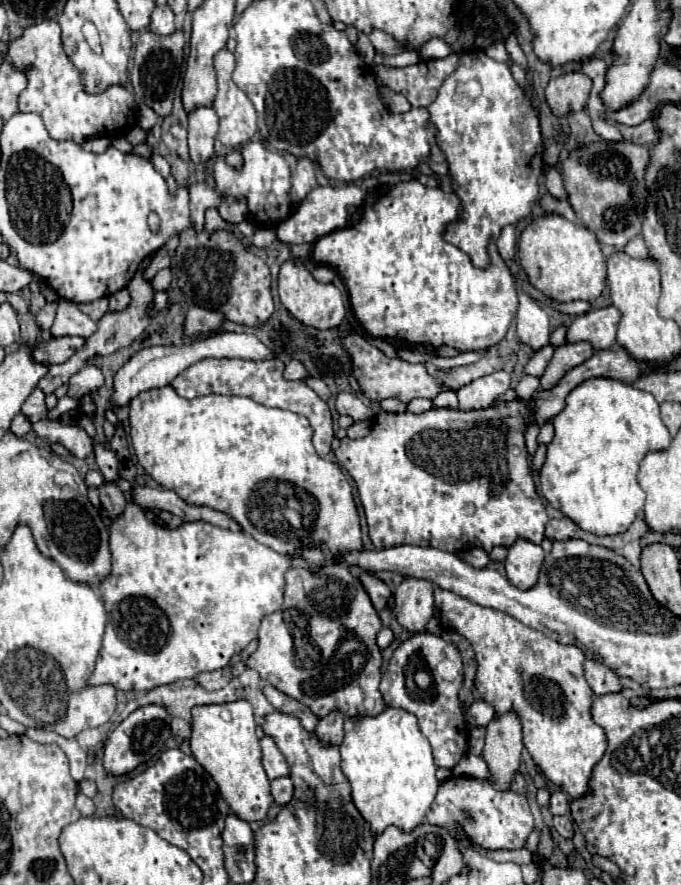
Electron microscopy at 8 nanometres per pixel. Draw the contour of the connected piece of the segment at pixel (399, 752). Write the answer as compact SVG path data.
M387 706L377 716L353 716L345 720L345 738L341 744L341 770L351 782L351 798L361 816L371 824L371 832L377 836L387 826L397 826L403 832L411 832L425 822L425 814L435 800L439 780L435 778L437 766L433 764L431 744L421 734L415 714Z

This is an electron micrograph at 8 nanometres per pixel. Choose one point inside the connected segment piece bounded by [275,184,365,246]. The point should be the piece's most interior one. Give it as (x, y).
(325, 209)

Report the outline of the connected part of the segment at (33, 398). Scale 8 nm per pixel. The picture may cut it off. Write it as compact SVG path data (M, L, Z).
M35 388L35 390L29 394L29 398L23 402L21 412L23 412L31 422L39 422L39 420L43 420L43 418L47 416L45 394L43 394L39 388Z

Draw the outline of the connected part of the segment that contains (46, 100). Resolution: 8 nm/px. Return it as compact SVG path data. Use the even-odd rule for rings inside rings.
M43 20L35 26L27 26L21 38L9 42L7 58L11 66L17 66L27 74L29 82L19 96L19 110L39 114L51 138L71 140L81 144L87 138L103 136L103 130L107 130L107 126L119 124L121 116L125 116L125 120L121 122L123 124L121 130L133 126L131 116L133 118L137 116L137 104L133 92L129 92L121 84L113 84L105 92L87 94L83 86L83 76L63 50L61 26L57 20Z

